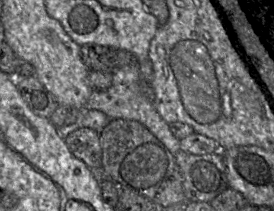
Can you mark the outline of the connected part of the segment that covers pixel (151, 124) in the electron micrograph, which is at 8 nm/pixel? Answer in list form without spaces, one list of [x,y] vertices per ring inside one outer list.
[[[131,64],[116,70],[119,70],[119,73],[113,72],[111,86],[107,90],[92,91],[83,109],[100,110],[110,119],[126,119],[139,122],[160,140],[172,154],[176,154],[180,150],[180,140],[173,135],[168,123],[157,112],[150,82],[145,82],[142,79],[139,65]]]

